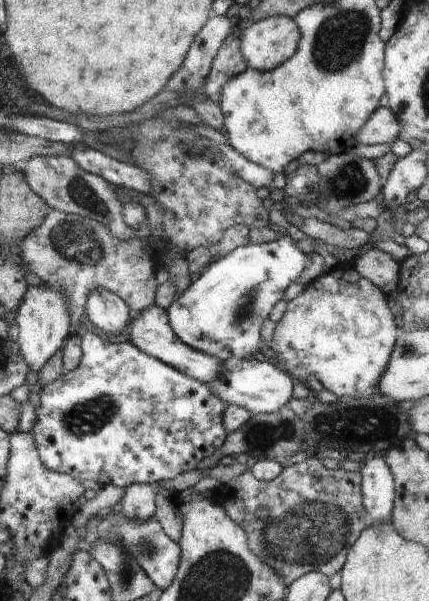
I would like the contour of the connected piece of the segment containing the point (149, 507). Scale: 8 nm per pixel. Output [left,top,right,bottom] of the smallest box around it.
[122,483,157,521]

